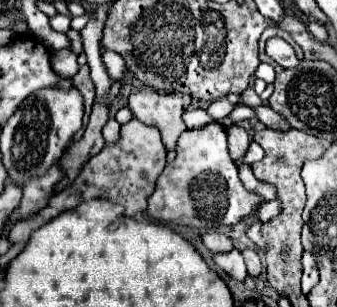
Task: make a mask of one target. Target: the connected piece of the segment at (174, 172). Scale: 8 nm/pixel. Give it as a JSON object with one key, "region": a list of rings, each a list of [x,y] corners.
{"region":[[[209,123],[201,129],[189,129],[179,137],[177,157],[167,163],[157,179],[153,195],[147,199],[147,213],[163,223],[189,225],[197,229],[211,229],[219,225],[237,225],[247,215],[265,203],[253,191],[247,191],[239,179],[237,167],[227,151],[227,133],[219,123]]]}

